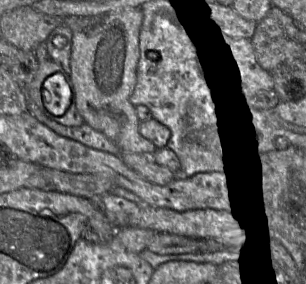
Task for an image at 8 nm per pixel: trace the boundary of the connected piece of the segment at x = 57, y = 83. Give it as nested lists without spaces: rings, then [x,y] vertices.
[[[56,72],[47,77],[42,84],[41,96],[44,114],[62,116],[73,101],[73,92],[67,74]]]

